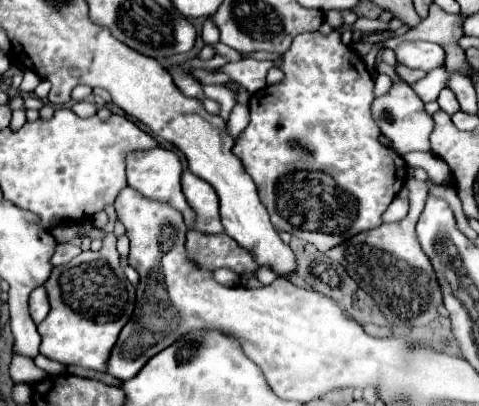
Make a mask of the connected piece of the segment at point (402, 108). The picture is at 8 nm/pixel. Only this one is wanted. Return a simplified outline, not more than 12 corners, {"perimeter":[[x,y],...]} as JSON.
{"perimeter":[[405,81],[371,113],[399,155],[431,151],[433,119]]}

